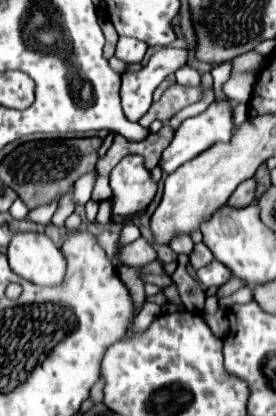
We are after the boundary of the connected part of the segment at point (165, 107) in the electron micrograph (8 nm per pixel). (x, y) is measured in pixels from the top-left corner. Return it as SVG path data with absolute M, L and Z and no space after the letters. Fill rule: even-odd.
M204 74L202 76L202 84L198 88L186 88L186 86L180 86L180 84L174 84L170 86L160 100L156 100L150 110L138 120L142 126L150 126L154 120L160 120L160 122L168 122L176 112L180 112L182 108L186 108L188 104L196 102L200 98L200 92L202 88L206 86L212 86L212 76L210 74Z

